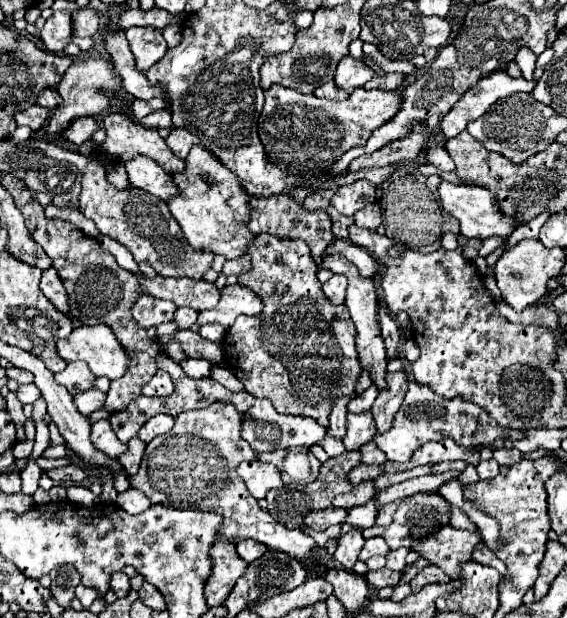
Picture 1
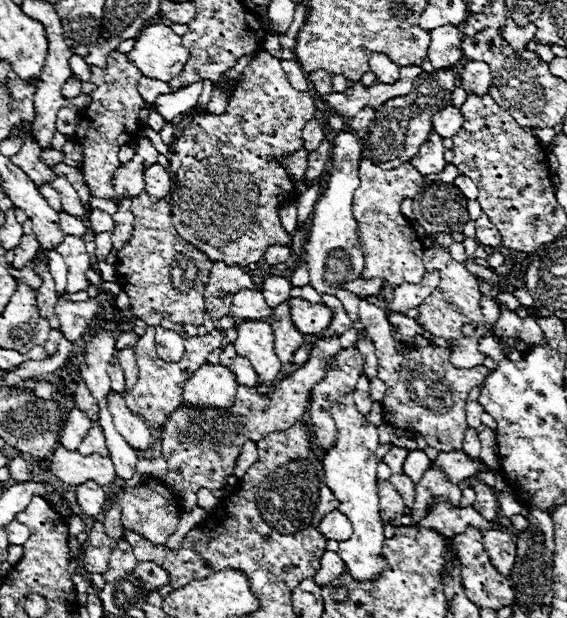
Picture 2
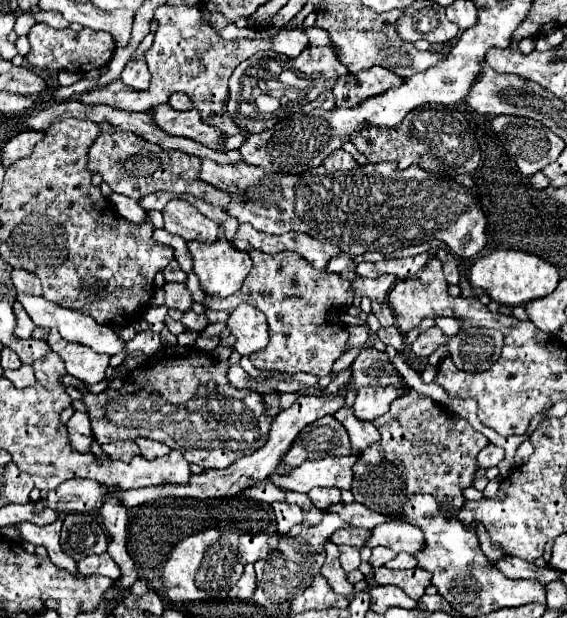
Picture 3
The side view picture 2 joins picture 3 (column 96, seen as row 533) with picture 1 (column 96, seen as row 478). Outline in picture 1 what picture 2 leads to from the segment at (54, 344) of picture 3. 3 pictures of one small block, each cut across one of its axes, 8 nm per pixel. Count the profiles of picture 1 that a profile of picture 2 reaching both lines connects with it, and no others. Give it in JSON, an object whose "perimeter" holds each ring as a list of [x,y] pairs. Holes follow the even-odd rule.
{"perimeter":[[[96,324],[96,326],[80,326],[74,328],[72,334],[64,340],[58,342],[58,354],[66,360],[82,360],[88,364],[88,368],[92,370],[94,376],[106,376],[110,380],[124,376],[126,368],[128,368],[128,356],[124,352],[124,348],[120,346],[120,342],[116,340],[116,336],[112,334],[112,330],[106,324]]]}

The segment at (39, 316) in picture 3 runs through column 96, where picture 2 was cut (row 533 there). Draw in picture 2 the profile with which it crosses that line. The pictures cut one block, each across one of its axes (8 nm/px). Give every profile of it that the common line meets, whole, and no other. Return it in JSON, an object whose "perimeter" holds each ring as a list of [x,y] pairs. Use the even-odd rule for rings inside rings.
{"perimeter":[[[332,510],[328,512],[322,522],[320,522],[320,532],[328,538],[328,540],[338,540],[338,542],[344,542],[352,536],[352,524],[348,522],[348,518],[338,512],[338,510]]]}

